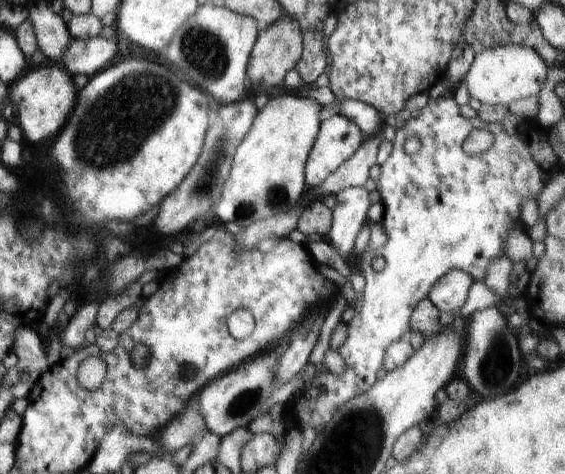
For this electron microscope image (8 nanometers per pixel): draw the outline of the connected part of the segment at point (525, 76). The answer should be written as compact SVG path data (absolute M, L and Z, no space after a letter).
M509 44L485 49L480 54L475 54L473 65L465 74L462 83L465 83L470 97L482 104L489 107L508 106L519 98L525 99L537 95L544 86L548 71L547 63L533 48L524 44Z

